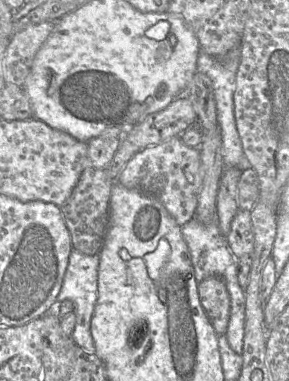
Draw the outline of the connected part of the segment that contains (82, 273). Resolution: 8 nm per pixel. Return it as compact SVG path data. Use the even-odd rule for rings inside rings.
M73 248L70 252L62 286L57 296L58 303L64 300L70 300L73 303L76 323L71 338L84 351L91 354L96 352L91 334L91 318L98 296L98 268L98 255L86 255Z

